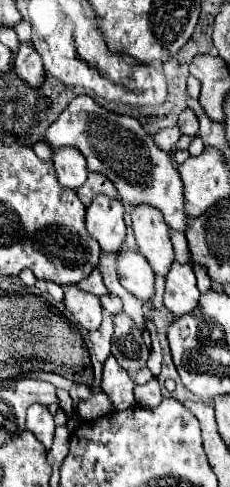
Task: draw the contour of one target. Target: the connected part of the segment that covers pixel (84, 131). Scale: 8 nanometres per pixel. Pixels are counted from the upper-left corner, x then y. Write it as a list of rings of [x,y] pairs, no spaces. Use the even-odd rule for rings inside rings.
[[[88,95],[76,97],[60,117],[48,127],[44,141],[56,147],[76,147],[88,161],[88,169],[96,173],[104,173],[120,193],[122,203],[150,205],[156,207],[170,229],[186,233],[186,211],[184,211],[184,183],[178,175],[178,169],[172,163],[168,151],[156,147],[154,139],[146,133],[146,129],[128,115],[116,115],[100,107]]]

